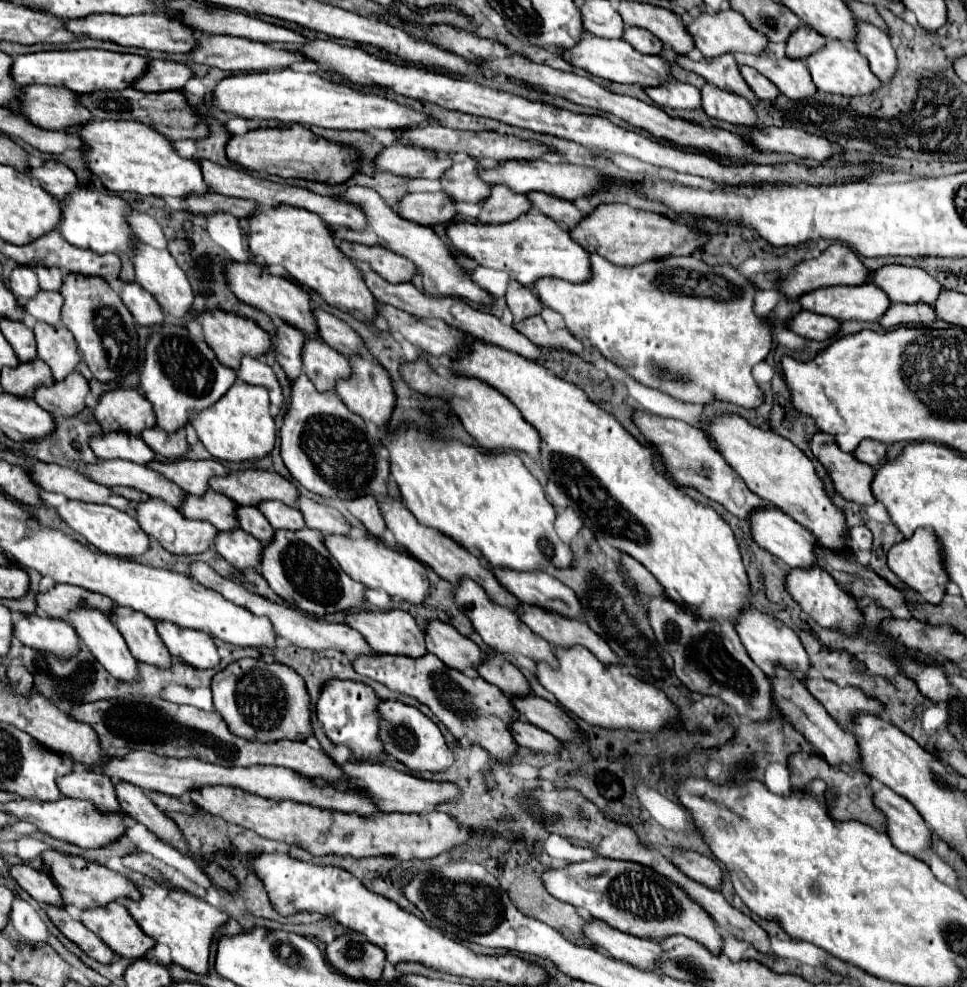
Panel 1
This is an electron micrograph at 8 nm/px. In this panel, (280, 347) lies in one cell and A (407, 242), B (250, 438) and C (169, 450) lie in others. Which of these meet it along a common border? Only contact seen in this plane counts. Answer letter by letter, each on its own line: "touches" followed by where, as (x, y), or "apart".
A: apart
B: apart
C: apart

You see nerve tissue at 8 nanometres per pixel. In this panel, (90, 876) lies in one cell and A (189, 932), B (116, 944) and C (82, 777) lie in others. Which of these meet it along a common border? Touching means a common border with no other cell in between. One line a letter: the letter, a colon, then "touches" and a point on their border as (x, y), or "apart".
A: touches (132, 897)
B: touches (101, 906)
C: apart

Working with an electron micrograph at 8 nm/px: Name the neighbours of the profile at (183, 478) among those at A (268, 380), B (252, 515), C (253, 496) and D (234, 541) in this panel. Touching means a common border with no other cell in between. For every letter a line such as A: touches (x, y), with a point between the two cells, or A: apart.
A: apart
B: apart
C: touches (215, 476)
D: apart

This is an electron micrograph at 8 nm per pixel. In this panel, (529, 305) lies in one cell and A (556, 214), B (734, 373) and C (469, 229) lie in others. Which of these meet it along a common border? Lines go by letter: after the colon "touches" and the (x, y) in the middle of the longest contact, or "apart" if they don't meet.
A: apart
B: touches (540, 299)
C: touches (517, 281)

